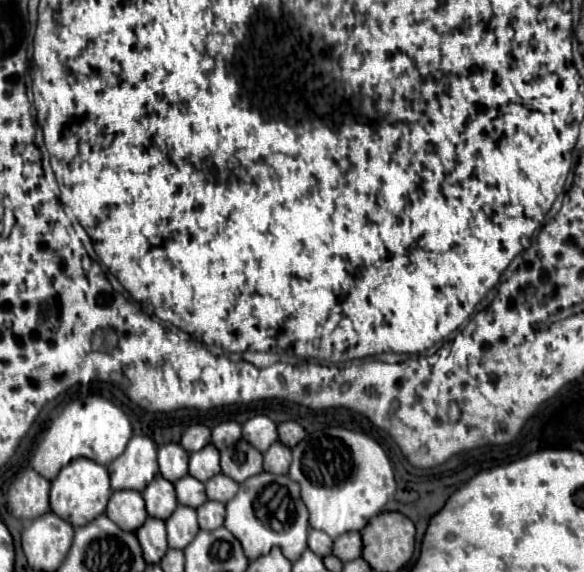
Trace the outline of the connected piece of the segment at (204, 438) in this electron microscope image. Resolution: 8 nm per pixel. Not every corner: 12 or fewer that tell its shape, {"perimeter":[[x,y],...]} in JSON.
{"perimeter":[[193,424],[183,432],[181,446],[197,452],[211,442],[205,424]]}

